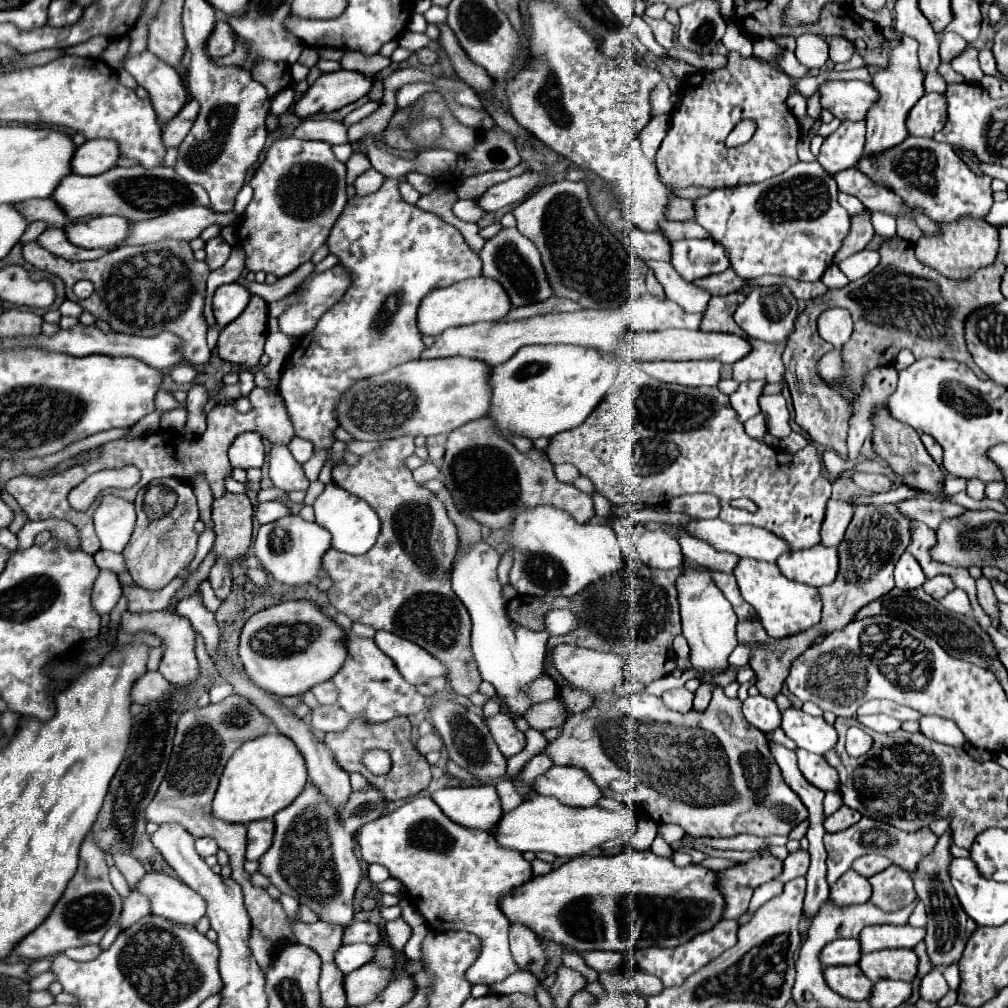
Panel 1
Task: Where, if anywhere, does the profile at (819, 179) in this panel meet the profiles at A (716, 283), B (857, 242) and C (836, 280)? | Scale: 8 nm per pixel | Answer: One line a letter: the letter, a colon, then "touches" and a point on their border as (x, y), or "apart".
A: touches (738, 274)
B: touches (843, 240)
C: touches (825, 270)

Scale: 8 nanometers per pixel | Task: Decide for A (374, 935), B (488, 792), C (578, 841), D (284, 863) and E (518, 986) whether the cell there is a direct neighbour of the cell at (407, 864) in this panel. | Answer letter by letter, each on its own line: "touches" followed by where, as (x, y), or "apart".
A: apart
B: touches (453, 820)
C: touches (503, 846)
D: touches (369, 822)
E: touches (505, 978)

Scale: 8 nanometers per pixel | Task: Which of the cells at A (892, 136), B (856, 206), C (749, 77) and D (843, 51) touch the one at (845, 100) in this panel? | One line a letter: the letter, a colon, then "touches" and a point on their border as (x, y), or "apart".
A: touches (875, 100)
B: apart
C: apart
D: apart

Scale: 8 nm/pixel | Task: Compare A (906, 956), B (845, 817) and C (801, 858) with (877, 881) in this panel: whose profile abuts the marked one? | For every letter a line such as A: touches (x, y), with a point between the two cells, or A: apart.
A: apart
B: apart
C: apart

